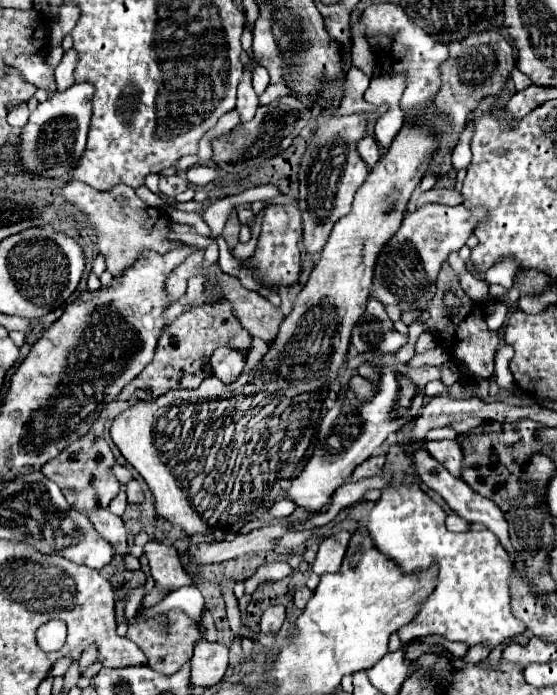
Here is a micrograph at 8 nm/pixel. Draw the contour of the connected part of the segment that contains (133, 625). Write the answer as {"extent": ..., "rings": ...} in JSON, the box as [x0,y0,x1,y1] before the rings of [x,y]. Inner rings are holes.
{"extent":[127,609,199,673],"rings":[[[171,609],[167,613],[167,617],[169,617],[167,635],[159,635],[159,631],[155,631],[155,617],[147,619],[147,621],[133,621],[131,619],[129,629],[127,629],[127,639],[131,639],[133,643],[139,645],[139,649],[149,659],[149,667],[159,673],[175,673],[183,665],[183,661],[187,661],[193,655],[193,645],[195,645],[195,639],[199,637],[197,623],[191,621],[181,609]]]}

